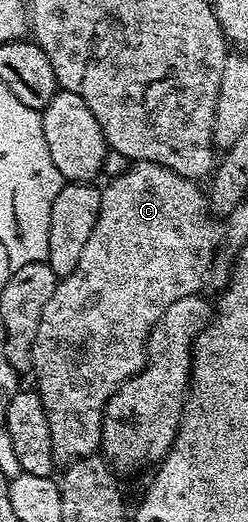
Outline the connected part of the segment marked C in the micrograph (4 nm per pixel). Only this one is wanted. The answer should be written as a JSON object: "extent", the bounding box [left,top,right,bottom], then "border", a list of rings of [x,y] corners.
{"extent":[32,162,222,464],"border":[[[133,162],[123,172],[123,176],[108,179],[101,190],[101,207],[99,216],[95,220],[95,229],[91,231],[91,237],[79,256],[79,265],[71,276],[58,281],[55,292],[51,292],[51,300],[43,304],[43,316],[39,316],[39,332],[35,332],[35,344],[33,345],[33,369],[32,377],[37,377],[35,389],[43,400],[43,408],[47,412],[47,424],[51,428],[51,448],[53,460],[57,464],[68,464],[76,458],[88,458],[96,455],[101,449],[101,429],[103,428],[103,416],[105,415],[105,403],[110,396],[117,391],[118,386],[127,378],[134,378],[147,361],[147,343],[149,333],[155,328],[155,324],[183,296],[191,296],[198,293],[206,285],[209,270],[215,262],[218,251],[222,247],[222,223],[214,215],[209,213],[209,203],[203,190],[192,178],[184,178],[176,174],[171,168],[154,162]]]}

